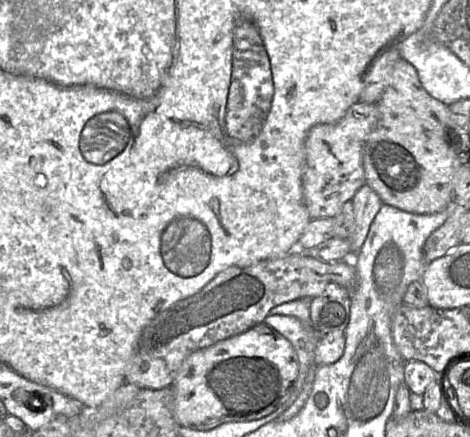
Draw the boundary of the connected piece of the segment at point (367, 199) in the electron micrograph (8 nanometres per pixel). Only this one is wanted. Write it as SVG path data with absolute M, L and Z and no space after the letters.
M366 183L356 192L352 202L355 223L349 242L351 251L357 254L363 246L371 223L383 202L377 193Z

